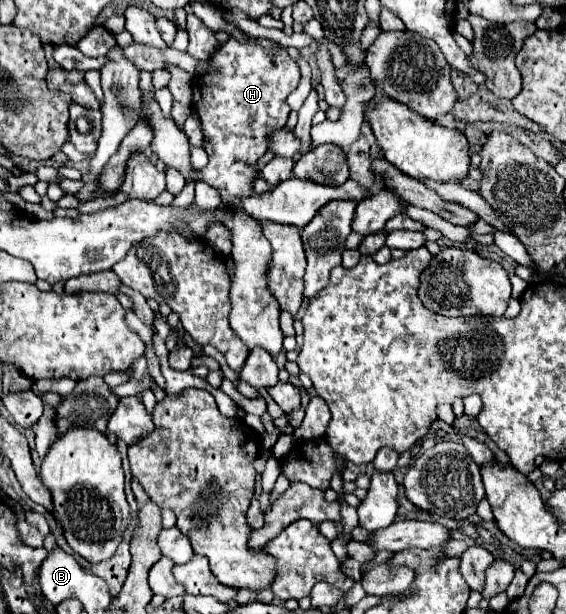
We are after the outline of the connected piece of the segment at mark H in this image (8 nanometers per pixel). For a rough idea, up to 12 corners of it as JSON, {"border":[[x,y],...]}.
{"border":[[234,37],[194,77],[222,203],[252,195],[266,135],[300,69],[268,39]]}

